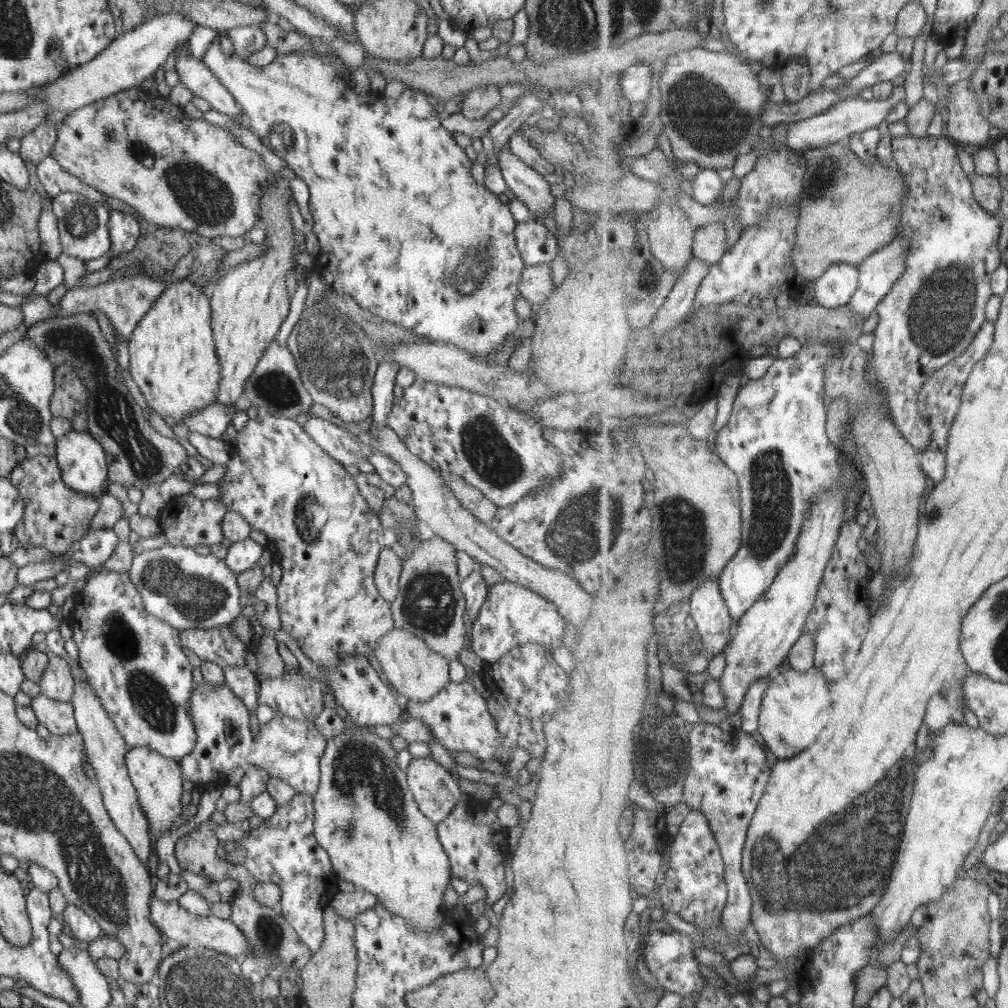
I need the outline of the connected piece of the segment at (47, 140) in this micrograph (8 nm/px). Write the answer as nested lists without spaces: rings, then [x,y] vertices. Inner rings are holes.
[[[41,122],[21,140],[19,155],[25,161],[37,165],[42,158],[51,154],[56,142],[56,126]]]

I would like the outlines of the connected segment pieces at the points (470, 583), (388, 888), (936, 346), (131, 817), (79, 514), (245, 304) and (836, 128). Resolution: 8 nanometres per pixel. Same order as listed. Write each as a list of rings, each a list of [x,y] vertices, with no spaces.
[[[476,562],[472,573],[467,578],[461,579],[461,589],[466,603],[465,614],[469,627],[478,618],[477,614],[486,600],[489,591],[489,586],[486,584],[481,573],[482,565],[484,564],[478,564]]]
[[[354,723],[352,728],[346,727],[338,737],[327,739],[324,754],[320,759],[320,784],[318,790],[313,794],[314,835],[318,845],[329,855],[334,873],[339,877],[340,881],[351,883],[356,887],[374,894],[379,904],[402,918],[408,918],[409,922],[413,922],[413,925],[417,926],[418,930],[435,930],[435,928],[443,925],[446,912],[454,912],[452,908],[448,909],[444,906],[444,893],[446,893],[448,885],[452,883],[452,879],[450,878],[450,863],[448,862],[448,858],[446,858],[442,844],[438,841],[436,824],[432,823],[418,809],[417,802],[408,788],[407,771],[400,770],[396,766],[395,758],[397,757],[397,752],[390,744],[390,739],[379,737],[376,733],[368,731],[368,728],[370,729],[370,725],[357,726]]]
[[[911,135],[898,136],[893,138],[893,150],[895,164],[899,165],[904,171],[906,179],[906,192],[905,192],[905,213],[901,218],[900,226],[900,236],[907,236],[911,238],[911,247],[909,248],[907,254],[907,271],[902,275],[900,280],[897,280],[896,286],[892,289],[892,292],[886,296],[886,298],[880,303],[879,313],[880,320],[875,333],[875,345],[874,349],[874,360],[870,363],[870,369],[872,369],[872,376],[874,376],[874,381],[876,381],[877,386],[884,390],[884,397],[888,401],[888,407],[890,407],[890,413],[894,415],[895,423],[898,428],[906,435],[906,438],[918,447],[922,452],[929,449],[932,446],[934,440],[934,429],[926,419],[926,415],[922,415],[921,408],[921,392],[925,389],[926,384],[929,383],[930,378],[942,370],[944,366],[950,365],[952,362],[956,361],[962,354],[969,350],[970,346],[973,345],[974,340],[978,337],[978,334],[982,331],[982,328],[986,325],[988,321],[991,320],[988,314],[988,305],[990,299],[997,294],[993,286],[994,273],[1001,268],[1002,262],[1004,262],[1004,252],[1000,248],[1000,240],[1002,240],[1002,217],[988,210],[985,206],[982,206],[975,195],[973,195],[974,184],[973,178],[962,166],[960,162],[960,152],[956,148],[956,144],[952,144],[952,140],[948,140],[948,136],[938,137],[938,136],[928,136],[922,138],[916,138]]]
[[[86,677],[76,680],[73,689],[74,692],[70,701],[74,709],[77,730],[83,736],[86,759],[95,770],[99,790],[103,796],[104,807],[118,832],[126,838],[126,841],[134,850],[136,857],[144,865],[147,865],[150,853],[154,850],[154,841],[150,838],[149,824],[139,806],[137,790],[134,788],[127,771],[125,754],[128,746],[126,746],[122,734],[118,732],[112,719],[108,716],[106,709],[102,706],[101,700],[95,695],[93,688],[87,682]]]
[[[45,452],[34,458],[26,458],[12,470],[8,479],[20,491],[25,502],[23,520],[13,530],[19,539],[20,546],[36,547],[38,540],[42,540],[42,547],[46,550],[64,554],[73,542],[80,540],[89,530],[92,517],[99,509],[100,494],[89,496],[89,494],[78,493],[66,486],[62,481],[56,456]]]
[[[276,174],[275,184],[269,184],[263,190],[258,213],[257,226],[265,226],[267,230],[267,238],[263,242],[267,250],[258,258],[227,270],[209,300],[216,355],[222,371],[216,403],[233,405],[238,398],[244,397],[244,385],[254,373],[262,351],[275,340],[282,322],[290,312],[291,297],[288,296],[286,273],[294,266],[299,241],[287,207],[290,199],[294,198],[289,182],[283,181]]]
[[[904,83],[897,88],[891,99],[877,101],[877,99],[864,100],[864,98],[852,96],[838,102],[836,105],[832,105],[831,109],[827,110],[824,114],[818,114],[818,116],[805,118],[791,124],[787,132],[788,146],[792,149],[807,152],[810,149],[843,142],[847,137],[852,137],[853,134],[866,132],[871,128],[882,126],[896,108],[896,104],[905,100],[906,88]]]

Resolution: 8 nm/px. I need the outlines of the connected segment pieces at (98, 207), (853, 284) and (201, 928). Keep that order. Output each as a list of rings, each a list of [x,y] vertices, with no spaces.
[[[65,192],[52,198],[52,210],[57,218],[59,239],[65,253],[84,261],[100,258],[111,250],[108,228],[109,209],[82,194]]]
[[[849,262],[836,264],[814,285],[820,304],[832,308],[848,305],[861,288],[861,267]]]
[[[151,898],[150,901],[150,918],[154,926],[162,933],[165,939],[173,942],[193,946],[198,945],[202,948],[218,950],[221,954],[226,954],[233,961],[240,961],[248,953],[248,944],[243,930],[240,930],[230,919],[219,918],[215,915],[199,917],[192,916],[186,909],[183,909],[178,901],[163,901]]]

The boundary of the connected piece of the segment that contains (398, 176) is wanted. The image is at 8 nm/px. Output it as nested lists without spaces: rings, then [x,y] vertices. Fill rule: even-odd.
[[[217,35],[217,38],[213,40],[201,61],[233,93],[235,101],[241,106],[241,110],[248,118],[251,132],[258,135],[268,150],[272,150],[276,156],[284,159],[287,166],[306,182],[310,195],[309,210],[314,220],[312,229],[318,238],[320,254],[326,254],[326,264],[328,264],[327,272],[323,274],[326,277],[325,284],[339,293],[349,294],[362,308],[370,310],[372,314],[380,316],[382,320],[391,322],[396,327],[404,327],[405,330],[414,330],[420,339],[432,338],[434,341],[455,345],[458,349],[470,352],[470,355],[478,361],[490,363],[491,358],[496,355],[496,351],[502,347],[503,341],[505,343],[511,336],[518,339],[517,345],[533,337],[536,313],[529,319],[522,320],[514,309],[514,302],[521,297],[519,280],[525,266],[515,243],[514,231],[517,222],[514,221],[514,217],[510,213],[508,203],[504,204],[497,194],[487,191],[484,183],[478,183],[472,177],[470,173],[472,160],[466,155],[464,149],[456,144],[453,134],[442,127],[438,116],[436,116],[435,107],[440,103],[436,96],[424,92],[420,87],[413,87],[407,88],[398,97],[376,93],[373,100],[371,94],[362,95],[354,91],[349,86],[349,82],[344,82],[336,74],[336,70],[332,66],[322,64],[323,60],[319,54],[278,54],[270,64],[259,67],[247,63],[245,59],[234,54],[232,56],[224,54],[220,49],[220,35]],[[475,246],[481,250],[483,261],[489,264],[489,271],[485,274],[485,279],[479,284],[475,294],[461,295],[446,280],[465,260],[469,250],[475,250]]]

